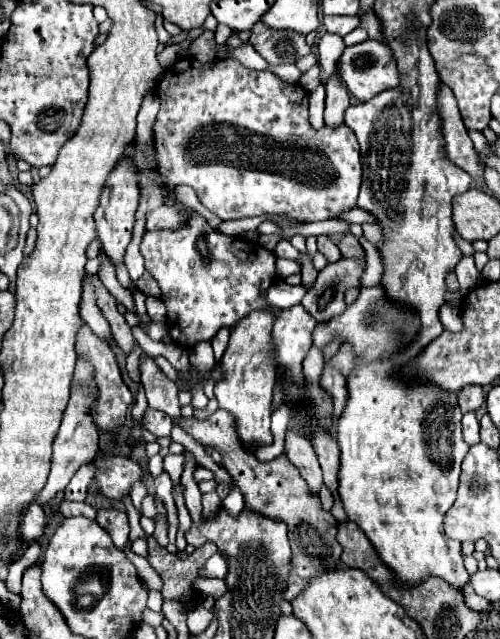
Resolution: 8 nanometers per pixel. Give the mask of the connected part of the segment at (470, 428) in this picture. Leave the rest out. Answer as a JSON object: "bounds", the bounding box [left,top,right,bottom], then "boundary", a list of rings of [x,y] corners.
{"bounds":[462,413,480,445],"boundary":[[[464,413],[462,417],[462,433],[468,445],[476,445],[480,441],[480,425],[474,413]]]}

